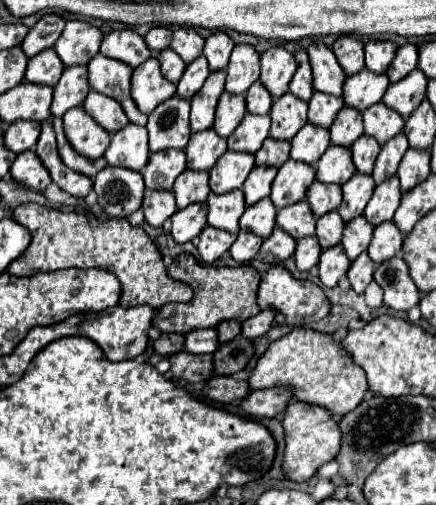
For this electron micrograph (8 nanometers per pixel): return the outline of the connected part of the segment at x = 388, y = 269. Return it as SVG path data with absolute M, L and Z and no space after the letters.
M392 257L376 267L374 281L384 289L384 305L394 311L408 311L420 303L420 291L412 283L406 263Z

